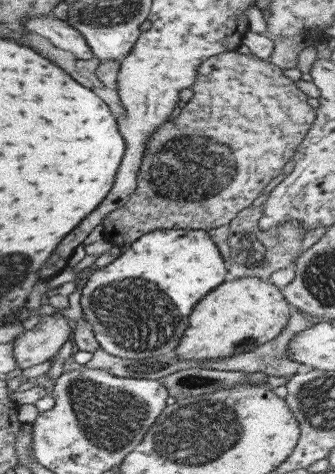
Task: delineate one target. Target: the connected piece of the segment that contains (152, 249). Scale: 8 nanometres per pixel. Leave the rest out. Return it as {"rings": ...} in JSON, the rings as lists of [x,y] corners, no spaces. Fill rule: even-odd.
{"rings":[[[171,227],[170,229],[153,229],[148,233],[138,236],[130,245],[126,246],[112,262],[99,267],[98,269],[91,271],[86,279],[85,285],[80,290],[79,304],[81,307],[82,318],[91,327],[94,340],[97,341],[98,348],[107,352],[110,356],[117,358],[125,358],[131,360],[138,360],[141,358],[153,358],[155,356],[163,356],[172,354],[175,350],[175,346],[179,344],[181,336],[183,336],[184,330],[187,328],[187,314],[191,312],[191,308],[195,306],[195,302],[205,296],[209,290],[219,286],[225,281],[226,267],[218,248],[213,244],[210,236],[199,229],[176,229]]]}

